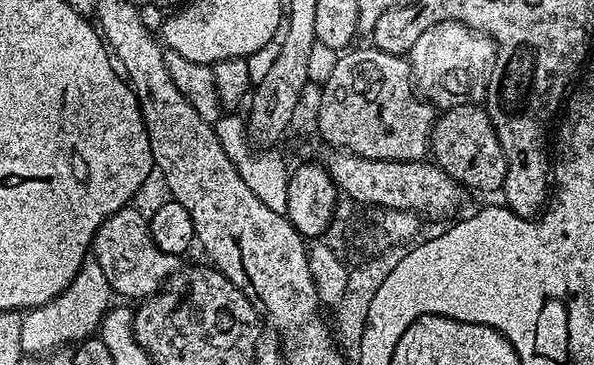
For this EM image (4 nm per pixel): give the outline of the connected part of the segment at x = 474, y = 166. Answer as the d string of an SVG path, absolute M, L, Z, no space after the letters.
M472 104L470 106L452 106L444 109L435 119L435 127L431 129L430 157L435 165L445 171L453 181L462 187L471 190L495 190L502 191L503 181L507 165L505 164L505 152L501 148L501 140L497 140L495 126L487 115L482 105Z

